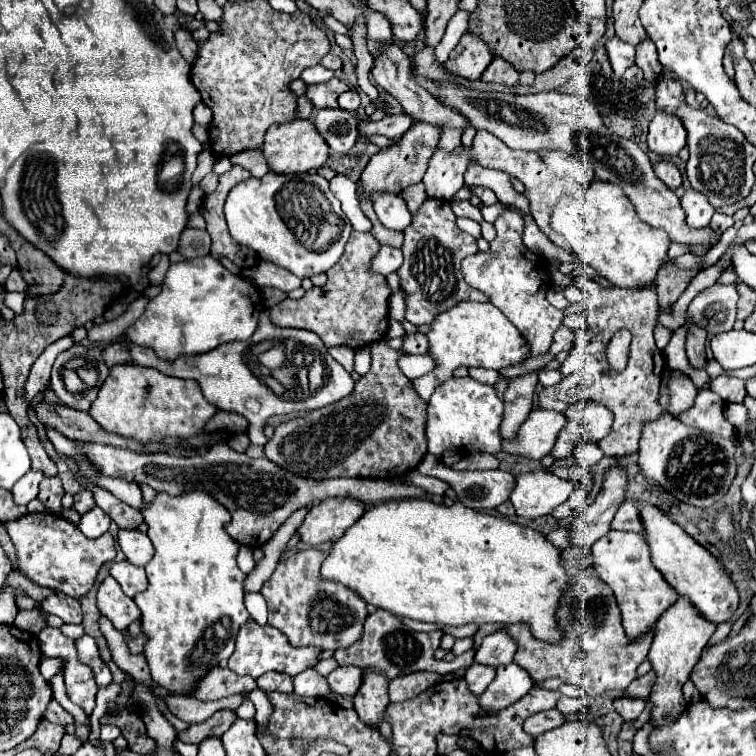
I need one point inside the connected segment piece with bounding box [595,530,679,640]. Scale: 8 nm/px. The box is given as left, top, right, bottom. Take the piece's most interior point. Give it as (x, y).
(622, 559)

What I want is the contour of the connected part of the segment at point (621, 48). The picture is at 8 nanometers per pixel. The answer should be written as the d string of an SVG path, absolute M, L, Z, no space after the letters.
M615 36L615 38L607 40L605 48L607 48L609 60L611 60L611 66L617 74L617 78L621 78L627 68L635 66L635 46L631 46L631 44L627 44Z

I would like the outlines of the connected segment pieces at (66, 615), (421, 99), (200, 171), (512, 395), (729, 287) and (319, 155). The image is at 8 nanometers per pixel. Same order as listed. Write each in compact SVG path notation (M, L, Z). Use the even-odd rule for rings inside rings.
M51 592L41 602L41 608L49 614L59 616L65 624L81 624L81 606L75 598L67 598L67 594Z
M391 44L391 46L383 46L383 50L379 52L379 56L375 58L375 64L373 64L373 70L371 70L375 82L379 86L383 86L401 106L407 114L411 114L415 120L423 120L423 122L431 122L435 126L443 126L443 128L467 128L469 122L467 118L463 118L459 112L455 110L449 110L445 106L441 106L427 90L423 90L419 84L415 84L415 80L411 78L411 58L397 46L397 44Z
M201 152L201 154L199 154L197 170L195 170L195 174L193 174L193 184L199 184L201 178L205 178L205 176L211 172L213 162L215 162L215 158L213 158L211 152Z
M525 374L515 378L507 392L505 392L505 416L501 422L501 436L503 438L513 438L519 426L525 422L527 414L533 408L533 390L537 384L537 374Z
M713 284L703 290L687 310L689 322L705 328L709 336L729 332L735 324L735 306L739 300L739 292L735 284ZM721 314L721 322L719 322Z
M295 118L289 124L269 126L263 142L263 152L269 170L277 174L297 174L297 172L307 172L311 168L321 168L329 158L329 146L323 140L323 136L315 130L311 120L301 120L301 118Z

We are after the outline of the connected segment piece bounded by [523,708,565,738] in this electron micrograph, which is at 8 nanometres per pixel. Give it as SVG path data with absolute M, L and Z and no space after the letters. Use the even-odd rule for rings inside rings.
M553 708L553 710L537 712L537 714L529 716L529 718L525 720L525 724L523 724L523 730L525 730L529 736L537 738L539 734L543 734L543 732L547 732L547 730L553 730L553 728L561 726L563 722L565 722L563 714L561 714L559 710Z

